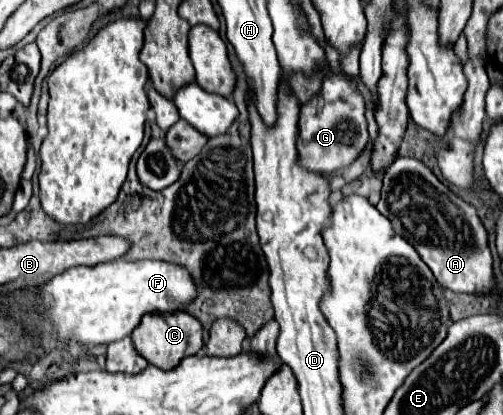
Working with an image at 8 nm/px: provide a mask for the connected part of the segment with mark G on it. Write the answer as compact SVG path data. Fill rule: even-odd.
M337 74L327 76L323 80L321 92L301 106L299 138L297 138L299 166L315 174L329 174L337 168L351 164L361 154L367 140L369 134L365 122L363 96L355 88L355 84L345 80L343 76Z

